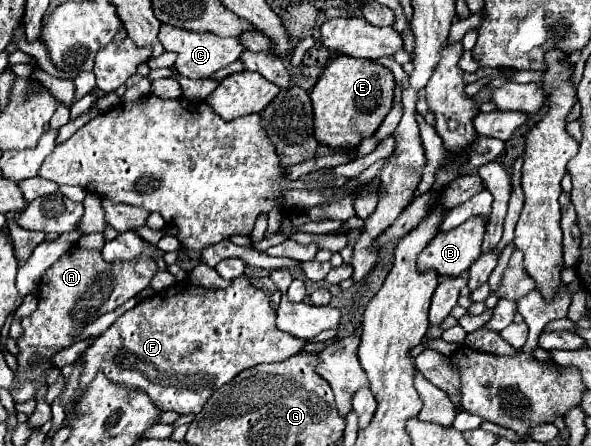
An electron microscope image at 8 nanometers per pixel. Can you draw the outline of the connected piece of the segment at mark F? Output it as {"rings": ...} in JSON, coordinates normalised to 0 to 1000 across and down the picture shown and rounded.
{"rings":[[[415,621],[398,626],[384,648],[347,648],[323,630],[303,630],[283,652],[272,652],[255,670],[235,675],[222,697],[208,702],[174,751],[161,760],[161,769],[144,787],[144,832],[137,841],[130,881],[110,913],[110,926],[117,930],[124,922],[134,877],[161,845],[168,827],[178,832],[178,841],[191,859],[249,881],[262,908],[272,908],[276,922],[299,922],[306,930],[337,926],[350,890],[411,827],[438,814],[482,809],[486,800],[506,791],[516,769],[519,765],[509,765],[469,738],[465,697],[455,679],[455,657],[421,639]]]}

